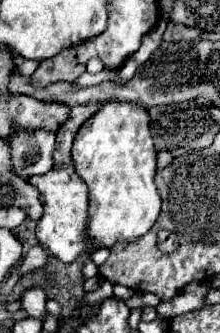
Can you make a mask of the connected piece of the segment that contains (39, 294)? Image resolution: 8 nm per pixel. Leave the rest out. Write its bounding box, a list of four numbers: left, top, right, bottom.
[23,287,45,317]

